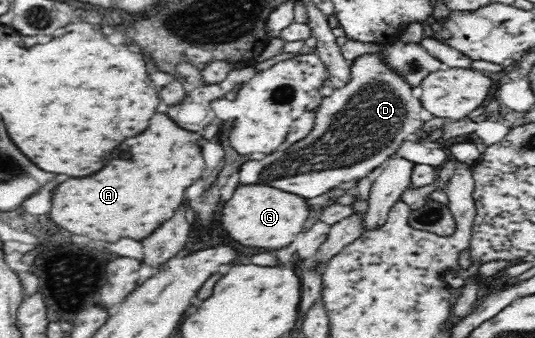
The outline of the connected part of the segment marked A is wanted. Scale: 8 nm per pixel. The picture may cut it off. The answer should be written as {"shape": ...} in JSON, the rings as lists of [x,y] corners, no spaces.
{"shape":[[[155,114],[143,134],[123,140],[115,148],[103,170],[85,178],[69,178],[53,190],[51,220],[71,234],[83,234],[91,240],[147,238],[165,220],[173,218],[175,206],[183,202],[185,188],[205,172],[201,150],[193,144],[199,138],[199,132],[187,132],[165,114]]]}

